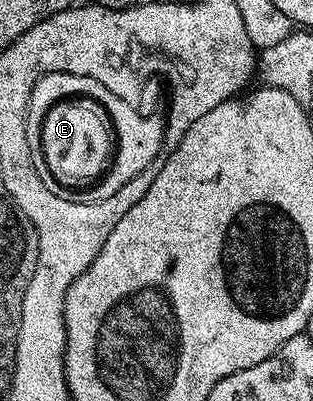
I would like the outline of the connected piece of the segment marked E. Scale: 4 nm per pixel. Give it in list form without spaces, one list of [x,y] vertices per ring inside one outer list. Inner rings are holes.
[[[70,92],[66,96],[62,96],[60,100],[54,100],[52,106],[48,108],[48,116],[42,118],[44,122],[44,128],[42,128],[42,136],[44,136],[44,152],[46,152],[46,158],[50,162],[50,168],[54,170],[60,186],[64,186],[64,200],[66,200],[66,194],[68,190],[72,188],[72,194],[74,196],[94,196],[94,202],[96,202],[96,194],[100,190],[100,186],[106,182],[106,178],[112,174],[112,168],[110,164],[106,164],[108,156],[110,156],[110,134],[112,134],[112,128],[110,128],[110,122],[106,120],[106,114],[102,112],[102,106],[104,102],[92,94],[86,94],[86,92]],[[94,163],[92,169],[85,174],[84,180],[79,180],[80,172],[87,170],[91,164]]]

